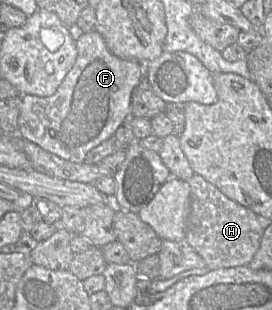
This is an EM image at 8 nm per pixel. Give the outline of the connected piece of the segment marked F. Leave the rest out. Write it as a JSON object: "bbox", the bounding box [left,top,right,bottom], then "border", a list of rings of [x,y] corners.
{"bbox":[18,31,144,163],"border":[[[97,31],[82,34],[75,41],[77,59],[62,80],[57,91],[49,97],[22,95],[18,118],[18,136],[27,139],[60,158],[84,163],[87,153],[114,135],[128,115],[134,88],[144,78],[144,65],[136,60],[121,59],[112,54]]]}

